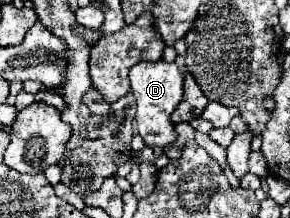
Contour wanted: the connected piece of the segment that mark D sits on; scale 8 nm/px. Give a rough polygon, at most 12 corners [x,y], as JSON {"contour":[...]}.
{"contour":[[175,62],[129,70],[135,126],[147,146],[175,142],[171,114],[183,98]]}

